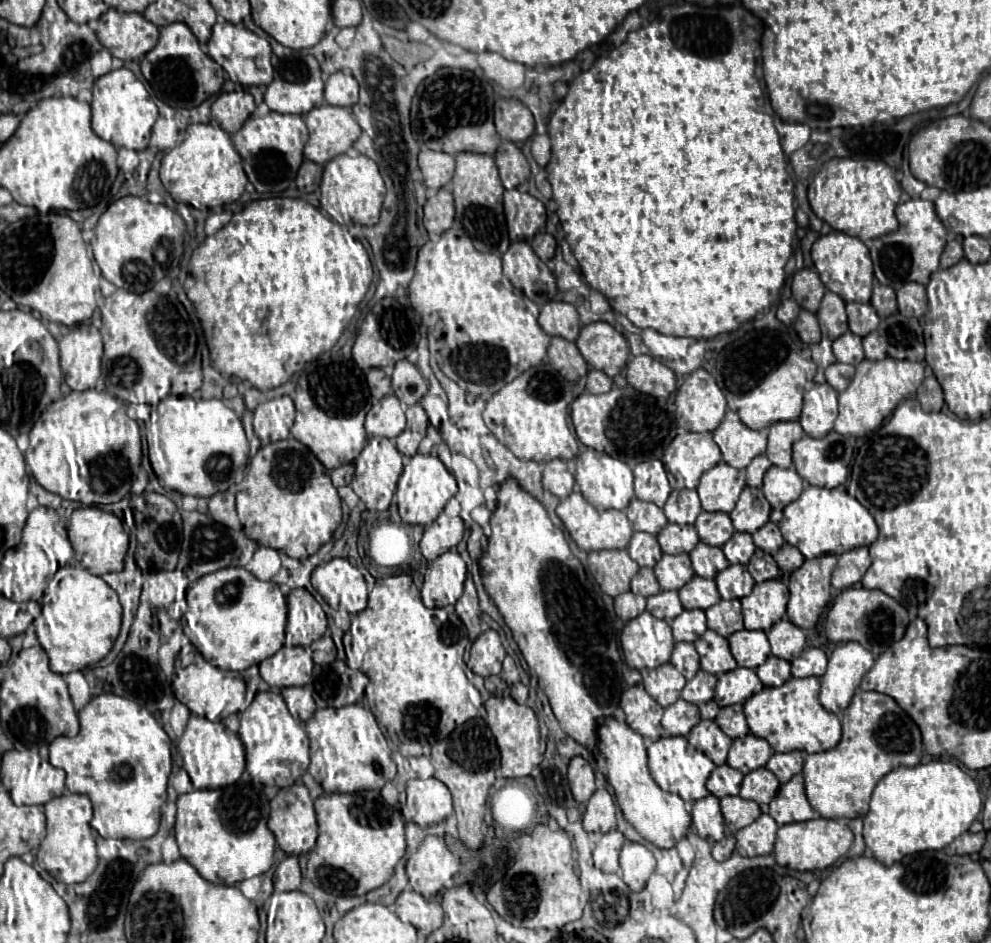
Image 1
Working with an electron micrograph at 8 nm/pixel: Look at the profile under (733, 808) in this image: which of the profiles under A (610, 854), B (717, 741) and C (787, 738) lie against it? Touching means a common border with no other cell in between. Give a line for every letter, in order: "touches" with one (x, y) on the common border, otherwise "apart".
A: apart
B: apart
C: apart

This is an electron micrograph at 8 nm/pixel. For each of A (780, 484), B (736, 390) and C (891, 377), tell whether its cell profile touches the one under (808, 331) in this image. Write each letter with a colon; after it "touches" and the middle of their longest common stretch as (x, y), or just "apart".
A: apart
B: touches (796, 332)
C: apart

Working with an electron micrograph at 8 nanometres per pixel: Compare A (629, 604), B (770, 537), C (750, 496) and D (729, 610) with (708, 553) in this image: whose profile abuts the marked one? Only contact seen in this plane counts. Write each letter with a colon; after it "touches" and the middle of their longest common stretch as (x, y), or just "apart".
A: apart
B: apart
C: apart
D: apart

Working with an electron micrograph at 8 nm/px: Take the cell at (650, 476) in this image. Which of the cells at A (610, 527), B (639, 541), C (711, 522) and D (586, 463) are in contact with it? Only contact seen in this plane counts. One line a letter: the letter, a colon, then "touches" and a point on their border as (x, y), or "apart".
A: apart
B: apart
C: apart
D: touches (634, 483)

